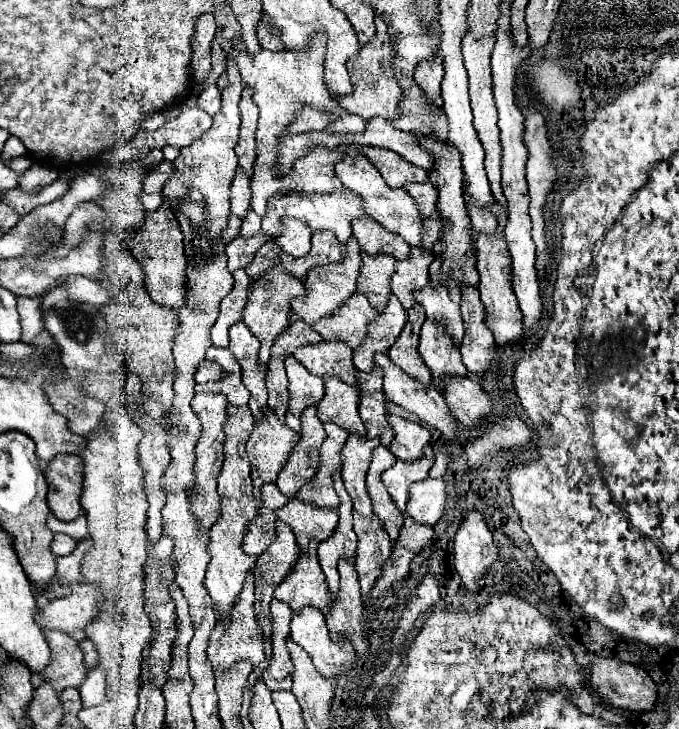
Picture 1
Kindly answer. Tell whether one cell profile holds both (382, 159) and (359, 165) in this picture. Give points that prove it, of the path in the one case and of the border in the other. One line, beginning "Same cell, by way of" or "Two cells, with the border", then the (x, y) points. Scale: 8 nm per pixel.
Two cells, with the border (361, 155), (366, 156), (372, 162), (392, 188), (404, 187)

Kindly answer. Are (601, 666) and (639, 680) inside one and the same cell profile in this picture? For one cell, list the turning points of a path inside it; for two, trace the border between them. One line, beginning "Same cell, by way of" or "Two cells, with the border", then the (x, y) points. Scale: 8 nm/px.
Same cell, by way of (620, 679)

